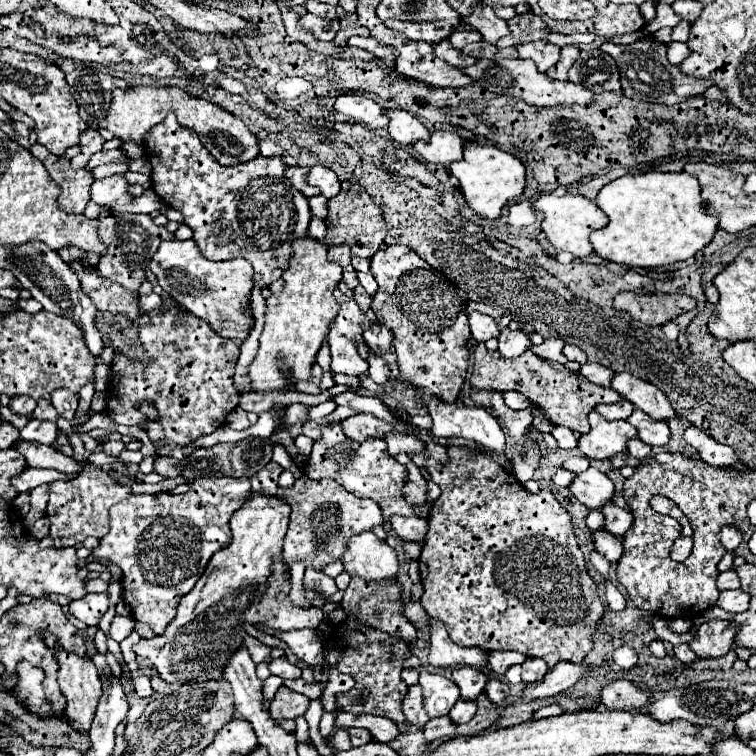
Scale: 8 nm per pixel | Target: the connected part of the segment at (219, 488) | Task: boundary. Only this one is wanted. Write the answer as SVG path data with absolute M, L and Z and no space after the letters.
M209 477L193 481L193 489L185 495L173 493L155 493L155 495L129 495L125 501L111 507L109 533L99 539L99 547L93 549L93 557L105 557L115 561L123 571L123 599L131 609L135 621L147 623L157 635L163 633L167 623L175 617L175 607L183 595L187 595L201 573L205 571L209 559L219 549L227 547L231 541L229 519L235 511L241 509L249 495L247 477Z

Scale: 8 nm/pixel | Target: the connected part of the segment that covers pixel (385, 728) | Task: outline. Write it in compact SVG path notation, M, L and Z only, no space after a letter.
M341 711L337 715L337 725L339 727L365 727L371 731L375 741L393 741L399 735L399 727L381 715L355 715L355 713L345 713Z

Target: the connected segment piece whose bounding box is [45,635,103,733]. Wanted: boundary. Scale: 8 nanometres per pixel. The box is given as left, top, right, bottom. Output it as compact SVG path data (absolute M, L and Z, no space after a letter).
M45 635L45 641L47 641L47 647L55 649L57 653L57 659L59 659L59 687L63 691L63 695L67 697L67 709L65 709L65 715L67 715L67 721L71 723L71 727L79 733L87 733L87 729L91 727L91 721L95 717L95 709L97 709L97 703L99 703L99 697L103 693L101 689L101 681L99 681L99 673L93 665L91 659L85 659L85 657L75 657L73 653L67 653L63 651L55 637L53 635Z

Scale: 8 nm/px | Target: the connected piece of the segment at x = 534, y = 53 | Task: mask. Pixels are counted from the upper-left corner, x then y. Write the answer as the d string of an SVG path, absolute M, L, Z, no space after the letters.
M541 39L541 41L535 41L535 43L517 45L517 51L519 51L521 59L535 61L537 69L545 73L549 67L553 67L559 61L559 51L561 49L557 45L551 45L551 43Z

